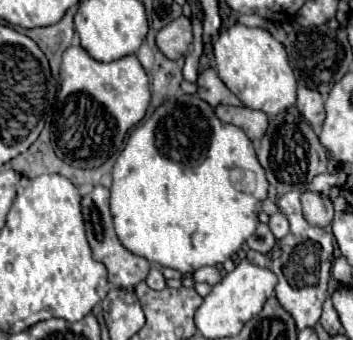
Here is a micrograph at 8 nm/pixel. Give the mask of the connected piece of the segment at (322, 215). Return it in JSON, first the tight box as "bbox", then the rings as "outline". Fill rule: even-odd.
{"bbox":[301,192,333,228],"outline":[[[303,192],[301,204],[303,204],[303,216],[311,226],[327,228],[333,222],[333,204],[331,204],[331,200],[325,200],[315,192]]]}

